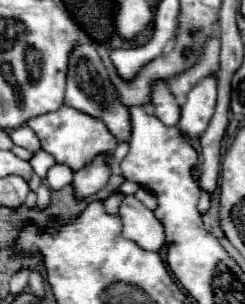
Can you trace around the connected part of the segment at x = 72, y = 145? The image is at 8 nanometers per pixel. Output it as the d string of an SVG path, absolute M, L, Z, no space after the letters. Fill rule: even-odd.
M66 104L50 114L30 118L30 122L26 122L26 126L40 138L42 150L52 154L56 164L64 164L72 172L82 170L96 156L104 156L104 162L110 164L114 150L118 146L118 138L114 138L114 134L110 134L110 130L106 128L106 124L100 118L94 118L90 114L82 114L80 110L74 110Z

